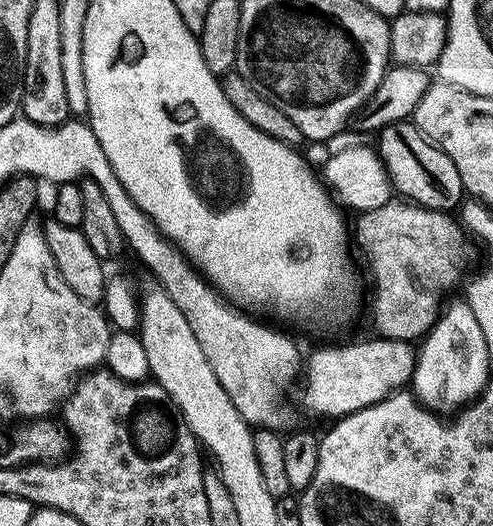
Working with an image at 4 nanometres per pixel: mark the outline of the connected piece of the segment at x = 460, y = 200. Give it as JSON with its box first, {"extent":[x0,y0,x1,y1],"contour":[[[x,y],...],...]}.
{"extent":[376,122,466,213],"contour":[[[413,122],[385,127],[378,140],[380,141],[376,143],[376,150],[390,175],[393,190],[406,202],[447,213],[457,212],[463,206],[466,195],[464,181],[460,181],[460,172],[456,169],[452,157],[429,143]]]}

